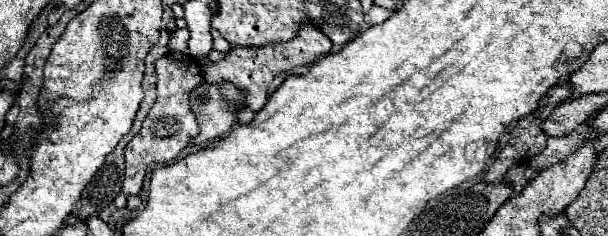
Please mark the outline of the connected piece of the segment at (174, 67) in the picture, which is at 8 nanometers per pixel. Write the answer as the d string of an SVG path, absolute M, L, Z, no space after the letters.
M162 57L156 61L156 73L158 73L158 99L142 123L140 137L134 137L124 149L124 157L126 157L124 185L122 185L120 195L114 201L114 205L118 209L126 207L126 197L138 195L142 191L144 177L152 165L166 165L166 163L174 161L178 157L180 149L184 149L198 135L198 123L190 109L190 97L188 97L192 93L192 89L196 89L198 85L204 83L204 75L202 75L202 69L196 63L196 59L192 59L192 57L184 57L184 59Z

